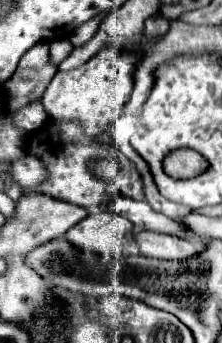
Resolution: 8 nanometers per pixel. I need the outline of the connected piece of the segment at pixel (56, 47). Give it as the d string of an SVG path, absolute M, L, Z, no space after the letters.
M62 38L62 40L54 40L52 44L50 44L50 58L52 58L52 62L54 64L60 64L70 52L72 52L72 42L70 40L66 40L66 38Z

